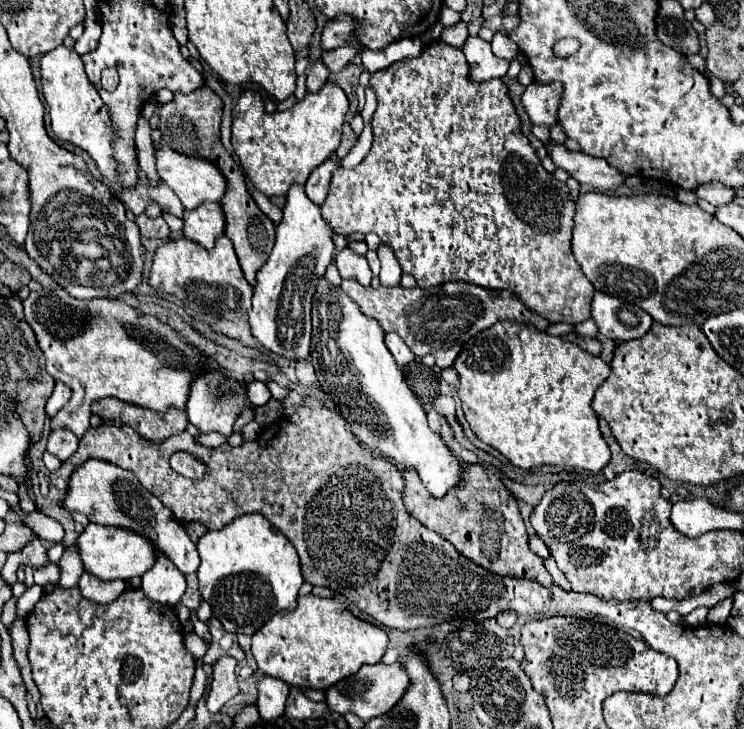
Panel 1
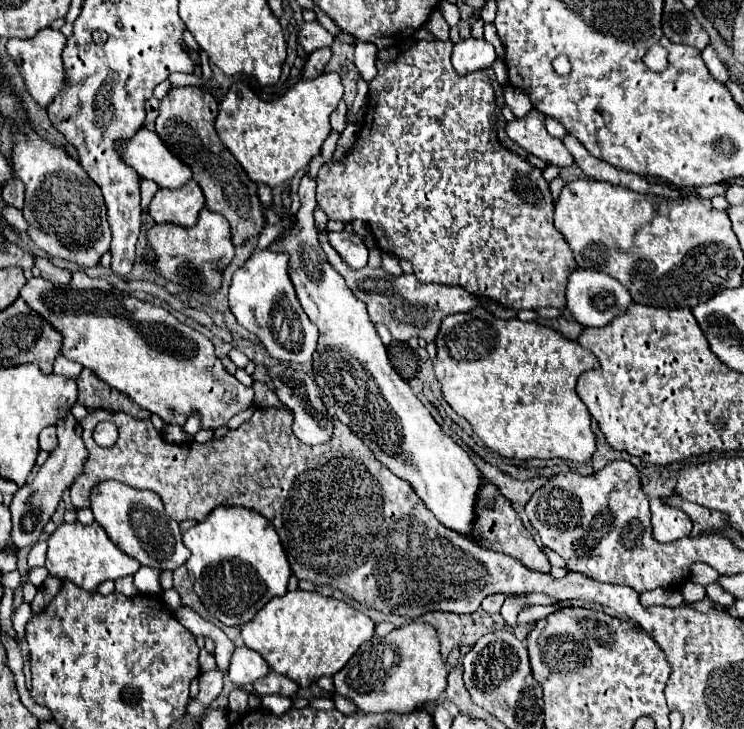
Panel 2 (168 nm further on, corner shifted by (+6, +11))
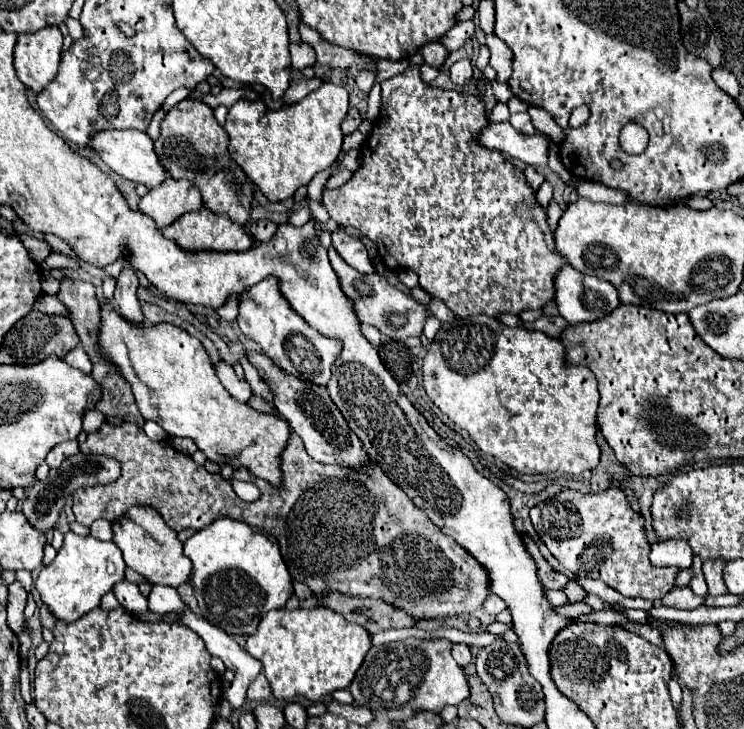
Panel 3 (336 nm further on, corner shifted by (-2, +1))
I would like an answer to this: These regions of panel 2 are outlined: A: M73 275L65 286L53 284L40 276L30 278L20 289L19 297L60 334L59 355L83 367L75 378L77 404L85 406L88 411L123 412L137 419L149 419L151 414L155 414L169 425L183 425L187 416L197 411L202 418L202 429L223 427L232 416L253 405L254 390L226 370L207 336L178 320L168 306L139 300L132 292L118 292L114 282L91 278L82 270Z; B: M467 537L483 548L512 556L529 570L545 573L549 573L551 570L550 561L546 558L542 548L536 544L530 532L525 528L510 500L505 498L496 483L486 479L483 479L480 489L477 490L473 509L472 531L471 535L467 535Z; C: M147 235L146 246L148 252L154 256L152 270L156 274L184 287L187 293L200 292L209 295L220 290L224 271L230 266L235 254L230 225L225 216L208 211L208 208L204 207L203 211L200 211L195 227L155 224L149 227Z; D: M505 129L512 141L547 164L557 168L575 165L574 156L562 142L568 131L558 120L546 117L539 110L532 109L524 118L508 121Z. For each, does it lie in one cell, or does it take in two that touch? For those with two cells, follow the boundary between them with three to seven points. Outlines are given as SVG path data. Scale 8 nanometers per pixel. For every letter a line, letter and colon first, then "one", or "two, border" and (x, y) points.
A: two, border (83, 368), (85, 367), (90, 370), (99, 379), (124, 393), (151, 413)
B: one
C: one
D: two, border (546, 117), (544, 119), (545, 129), (554, 137), (561, 139)

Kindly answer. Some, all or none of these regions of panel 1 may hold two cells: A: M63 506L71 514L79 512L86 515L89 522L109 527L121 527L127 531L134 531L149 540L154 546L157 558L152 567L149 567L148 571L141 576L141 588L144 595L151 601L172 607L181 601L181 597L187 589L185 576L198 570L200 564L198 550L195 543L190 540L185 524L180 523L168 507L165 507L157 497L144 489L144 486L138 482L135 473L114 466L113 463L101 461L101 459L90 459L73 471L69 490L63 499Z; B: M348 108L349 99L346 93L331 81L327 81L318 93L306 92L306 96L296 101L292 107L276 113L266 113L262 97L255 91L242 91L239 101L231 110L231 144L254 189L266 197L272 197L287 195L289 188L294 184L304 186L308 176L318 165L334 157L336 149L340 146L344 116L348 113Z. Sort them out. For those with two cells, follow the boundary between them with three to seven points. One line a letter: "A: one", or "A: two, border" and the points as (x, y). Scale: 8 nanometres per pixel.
A: two, border (157, 558), (163, 554), (184, 576)
B: one

